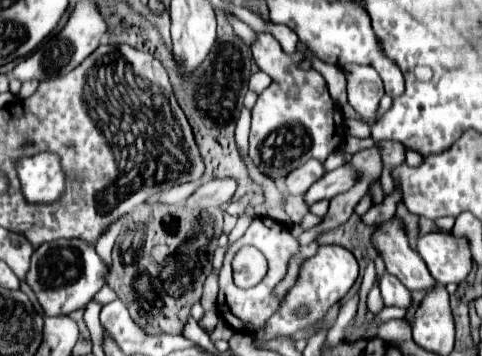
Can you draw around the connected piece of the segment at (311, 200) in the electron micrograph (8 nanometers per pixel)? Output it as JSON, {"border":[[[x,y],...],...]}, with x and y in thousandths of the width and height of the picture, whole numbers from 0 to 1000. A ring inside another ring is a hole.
{"border":[[[707,466],[699,478],[687,478],[687,483],[674,483],[670,500],[662,500],[662,511],[654,511],[645,522],[645,534],[637,534],[633,545],[633,573],[645,579],[662,562],[683,562],[716,534],[724,534],[741,506],[741,483],[728,472],[728,466]]]}

